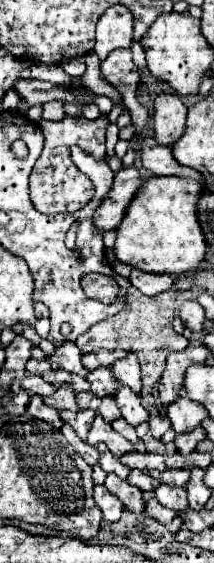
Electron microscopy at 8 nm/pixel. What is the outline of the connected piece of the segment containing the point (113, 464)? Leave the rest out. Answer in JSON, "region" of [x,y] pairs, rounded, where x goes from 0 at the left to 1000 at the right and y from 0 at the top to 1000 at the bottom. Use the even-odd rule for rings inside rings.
{"region":[[[500,798],[472,801],[463,826],[481,829],[481,837],[500,837],[500,840],[537,840],[537,844],[556,844],[565,851],[593,851],[593,844],[603,844],[603,833],[593,833],[556,815],[537,815],[537,808],[528,808],[519,801],[500,801]]]}

